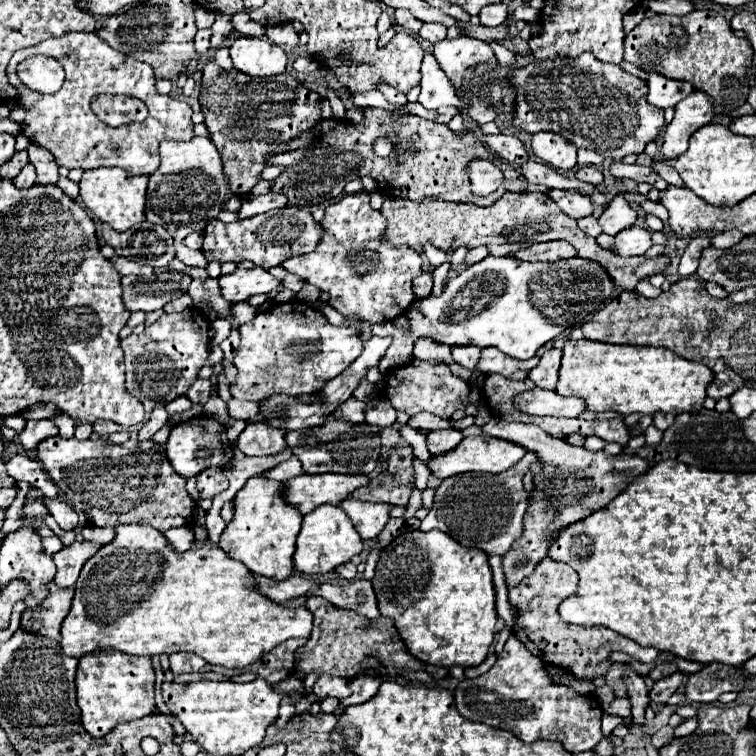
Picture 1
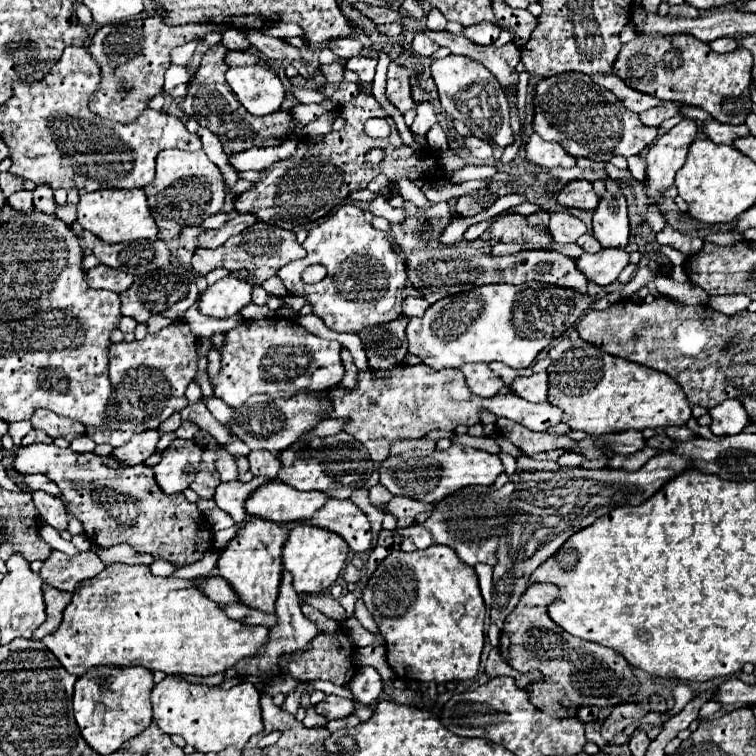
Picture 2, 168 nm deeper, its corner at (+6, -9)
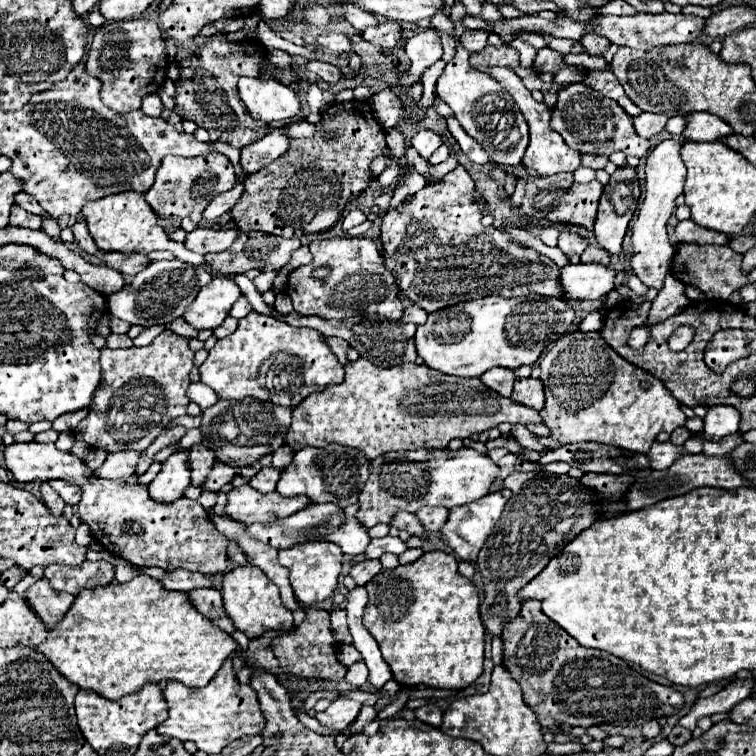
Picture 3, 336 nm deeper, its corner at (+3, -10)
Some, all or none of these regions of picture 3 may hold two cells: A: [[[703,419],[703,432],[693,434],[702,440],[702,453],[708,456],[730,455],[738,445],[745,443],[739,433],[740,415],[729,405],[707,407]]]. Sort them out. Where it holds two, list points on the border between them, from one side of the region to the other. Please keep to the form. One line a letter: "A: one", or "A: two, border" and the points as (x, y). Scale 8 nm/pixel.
A: two, border (738, 431), (721, 437), (716, 441), (706, 439), (700, 432)

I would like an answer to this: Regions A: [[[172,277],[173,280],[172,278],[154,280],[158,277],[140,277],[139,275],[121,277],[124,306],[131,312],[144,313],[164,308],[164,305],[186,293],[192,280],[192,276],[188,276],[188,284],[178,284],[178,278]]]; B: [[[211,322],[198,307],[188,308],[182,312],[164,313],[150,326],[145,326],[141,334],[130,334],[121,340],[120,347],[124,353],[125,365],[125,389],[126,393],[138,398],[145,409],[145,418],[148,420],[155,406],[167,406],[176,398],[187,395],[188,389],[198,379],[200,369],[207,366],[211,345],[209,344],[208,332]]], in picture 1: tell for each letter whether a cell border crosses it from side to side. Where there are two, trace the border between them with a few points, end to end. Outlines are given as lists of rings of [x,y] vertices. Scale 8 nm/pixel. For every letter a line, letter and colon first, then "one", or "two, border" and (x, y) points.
A: one
B: one

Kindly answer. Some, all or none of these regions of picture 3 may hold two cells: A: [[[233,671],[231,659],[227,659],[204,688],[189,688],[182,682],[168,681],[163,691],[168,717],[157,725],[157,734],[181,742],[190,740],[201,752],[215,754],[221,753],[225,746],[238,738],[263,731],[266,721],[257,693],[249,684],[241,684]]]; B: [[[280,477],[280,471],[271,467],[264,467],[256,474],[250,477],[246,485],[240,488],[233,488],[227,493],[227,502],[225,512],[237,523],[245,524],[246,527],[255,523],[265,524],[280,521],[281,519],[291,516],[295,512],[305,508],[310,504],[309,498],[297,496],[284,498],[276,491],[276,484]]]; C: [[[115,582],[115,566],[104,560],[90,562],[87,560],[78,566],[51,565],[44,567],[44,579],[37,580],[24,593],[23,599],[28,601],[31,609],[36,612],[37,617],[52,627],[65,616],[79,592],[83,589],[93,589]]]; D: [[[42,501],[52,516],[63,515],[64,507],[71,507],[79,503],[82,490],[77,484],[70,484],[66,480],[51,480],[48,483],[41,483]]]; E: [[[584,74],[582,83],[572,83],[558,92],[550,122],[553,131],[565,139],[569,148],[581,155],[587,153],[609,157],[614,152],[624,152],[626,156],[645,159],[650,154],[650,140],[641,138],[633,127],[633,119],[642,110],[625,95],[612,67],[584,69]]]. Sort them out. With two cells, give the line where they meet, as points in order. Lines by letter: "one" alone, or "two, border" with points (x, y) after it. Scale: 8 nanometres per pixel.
A: one
B: two, border (247, 484), (262, 493), (275, 491)
C: two, border (44, 579), (48, 581), (48, 585), (52, 589), (76, 596)
D: two, border (48, 482), (59, 494), (67, 505)
E: two, border (582, 83), (584, 82), (603, 95), (613, 99), (633, 118)

